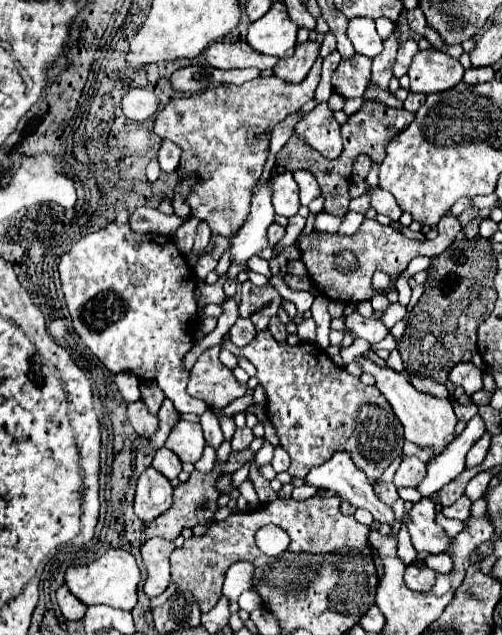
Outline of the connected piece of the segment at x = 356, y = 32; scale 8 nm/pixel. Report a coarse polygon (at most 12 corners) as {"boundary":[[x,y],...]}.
{"boundary":[[370,17],[352,19],[348,37],[356,53],[374,59],[382,39]]}

